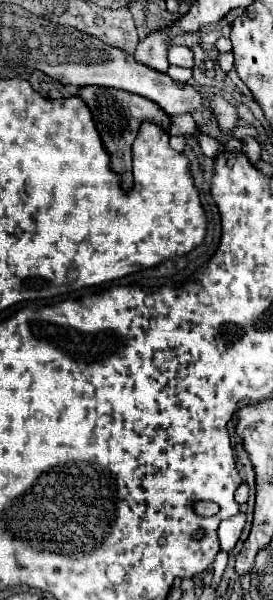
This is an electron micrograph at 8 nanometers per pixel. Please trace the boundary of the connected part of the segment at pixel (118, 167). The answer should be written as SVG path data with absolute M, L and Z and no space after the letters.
M83 87L79 91L79 97L87 103L87 107L93 113L93 121L95 121L97 131L101 135L103 147L107 149L109 159L111 159L111 169L119 175L121 189L123 191L129 191L133 187L133 175L131 175L131 145L133 145L133 139L139 133L141 123L149 121L149 123L155 123L161 129L169 131L169 125L171 125L169 115L157 103L153 103L151 99L145 99L145 97L135 95L135 93L129 93L129 91L121 91L121 89Z

